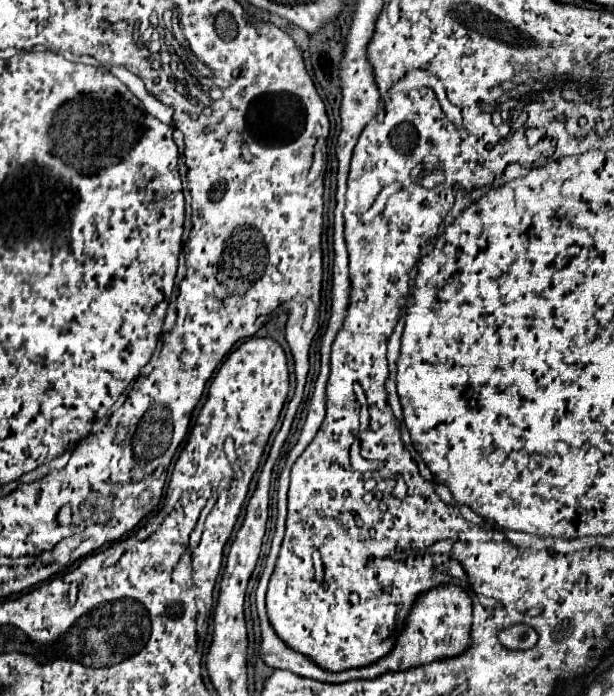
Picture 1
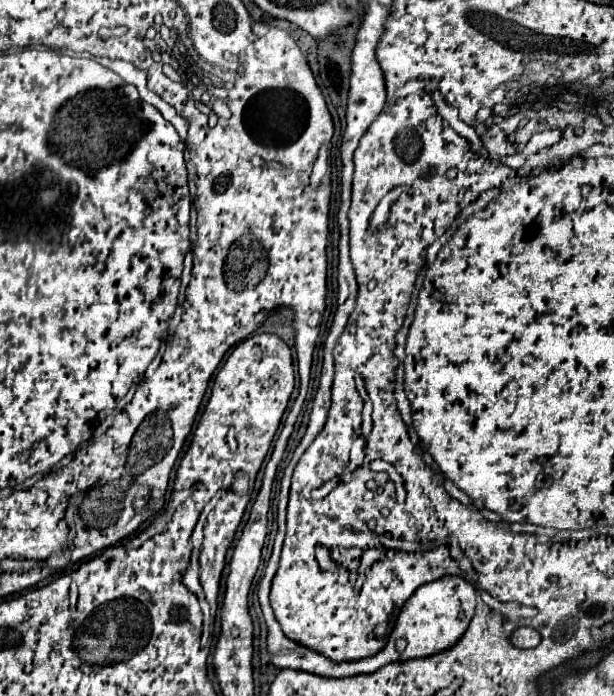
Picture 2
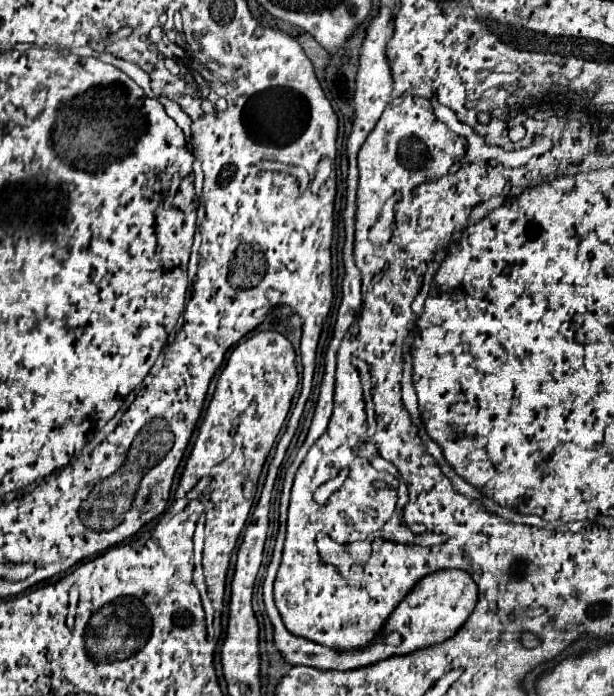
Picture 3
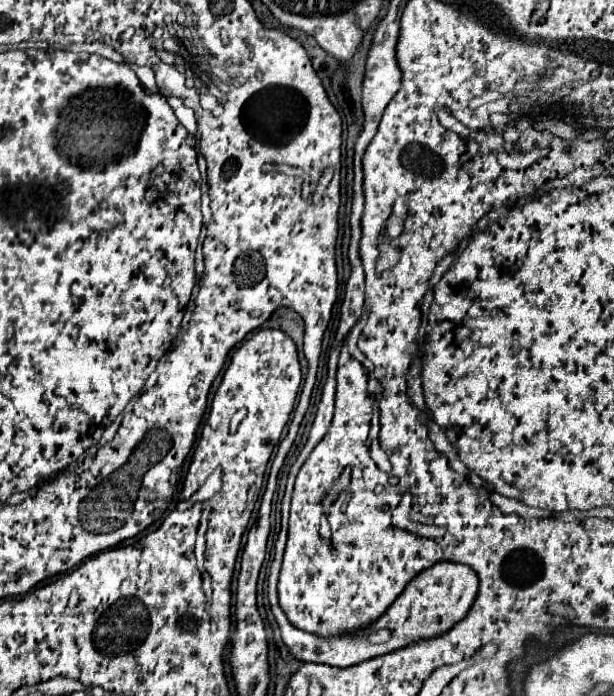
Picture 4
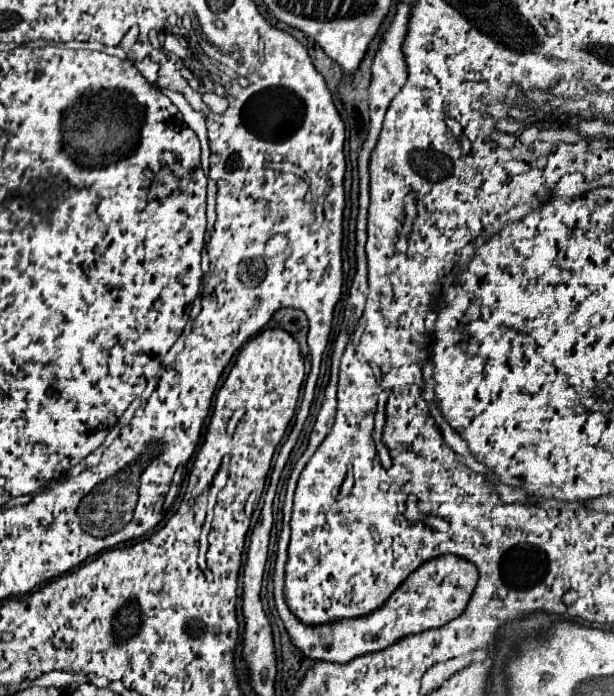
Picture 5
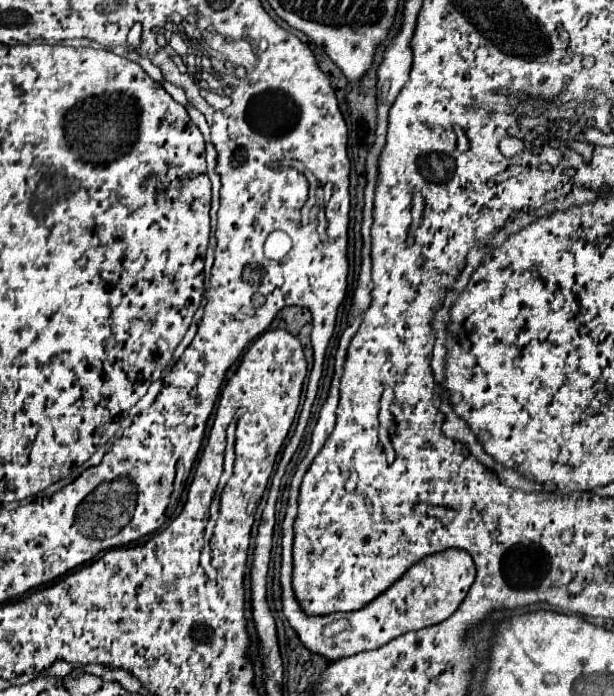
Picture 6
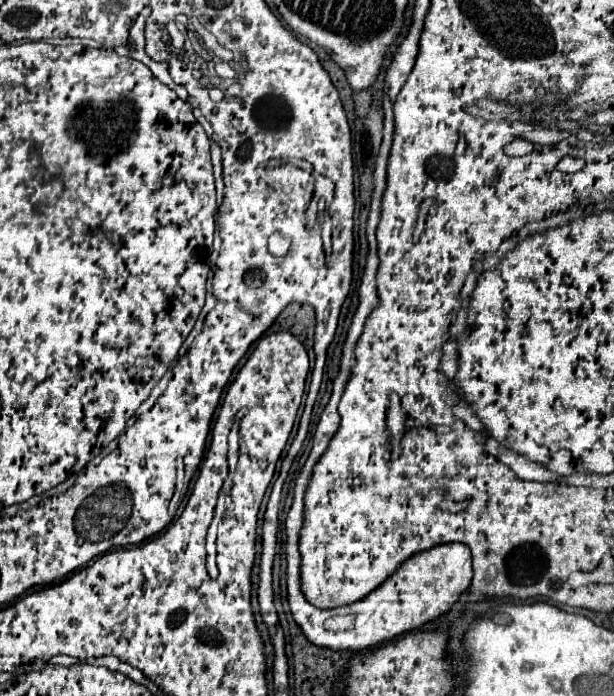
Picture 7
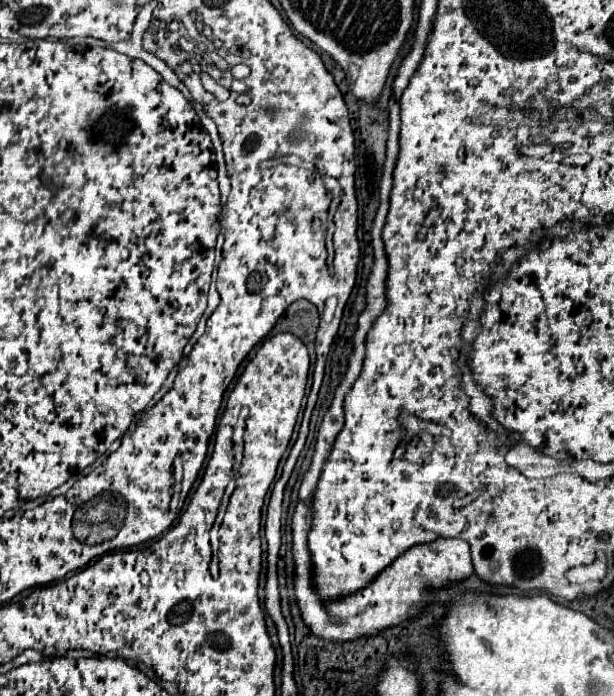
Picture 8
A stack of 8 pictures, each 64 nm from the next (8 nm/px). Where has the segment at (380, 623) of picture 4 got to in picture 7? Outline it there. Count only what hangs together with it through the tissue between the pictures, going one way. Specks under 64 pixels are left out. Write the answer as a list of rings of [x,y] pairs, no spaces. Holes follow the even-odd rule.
[[[438,544],[404,560],[388,578],[388,638],[420,628],[450,610],[472,582],[472,558],[466,544]]]

